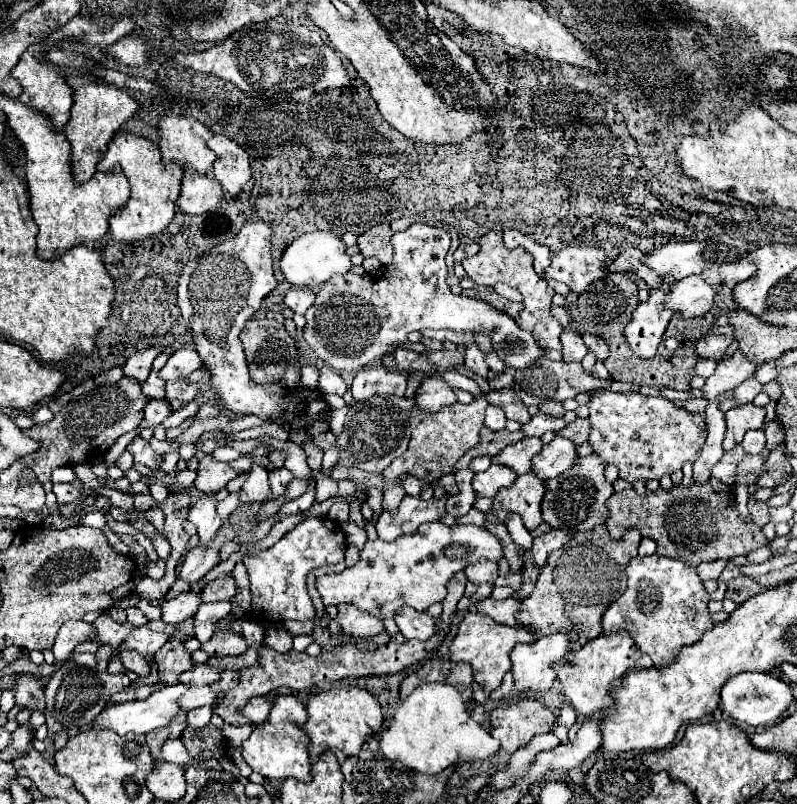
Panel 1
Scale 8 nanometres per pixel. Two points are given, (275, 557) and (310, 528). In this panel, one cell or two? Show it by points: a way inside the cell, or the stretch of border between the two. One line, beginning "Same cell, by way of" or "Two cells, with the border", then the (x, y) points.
Same cell, by way of (303, 529)

